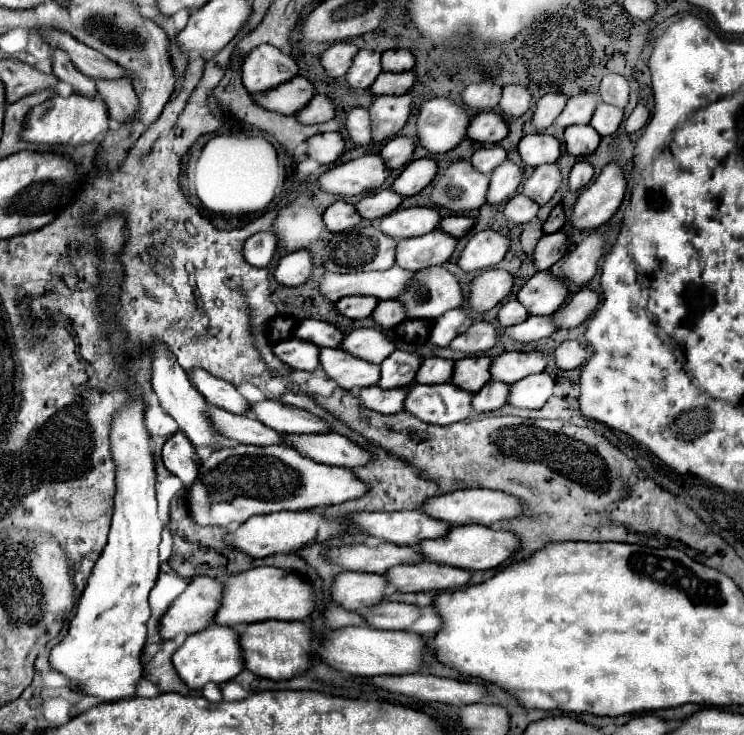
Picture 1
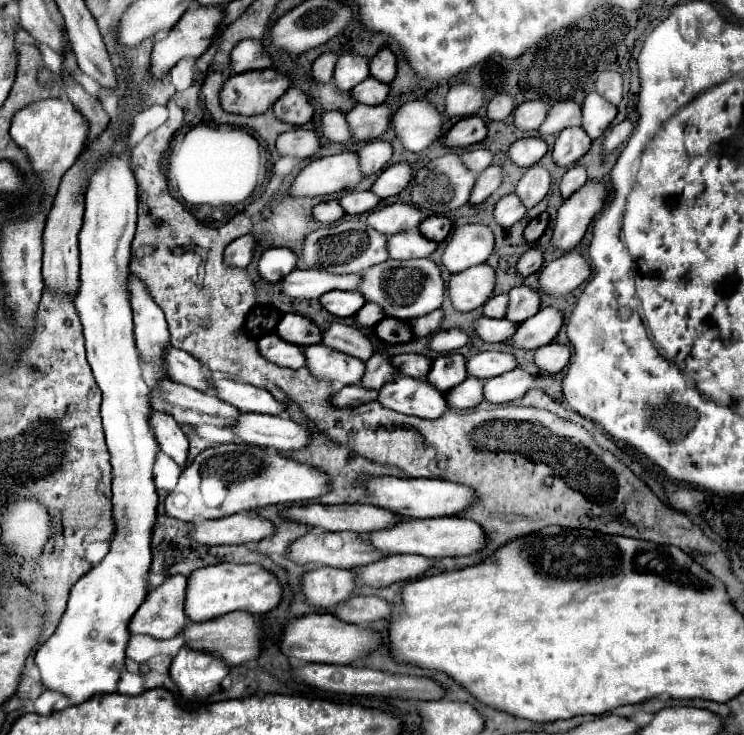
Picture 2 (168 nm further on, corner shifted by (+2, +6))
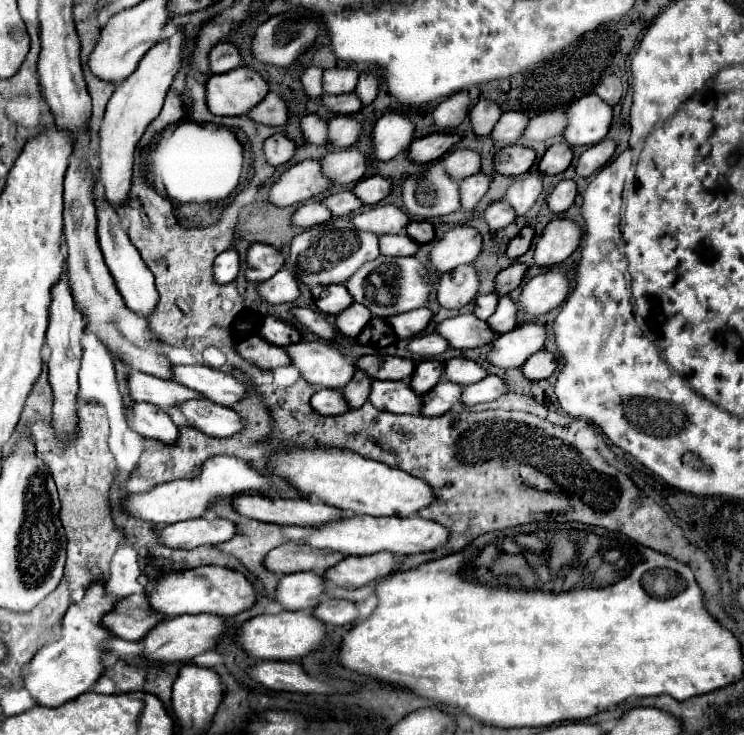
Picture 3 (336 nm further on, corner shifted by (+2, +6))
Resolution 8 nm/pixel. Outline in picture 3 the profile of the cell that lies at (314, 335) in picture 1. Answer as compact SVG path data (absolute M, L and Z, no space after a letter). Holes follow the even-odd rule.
M266 317L266 319L262 321L262 325L260 325L260 329L258 329L258 335L260 335L264 341L268 341L268 343L272 343L272 345L280 345L280 347L288 347L288 345L298 343L298 341L302 339L300 333L298 333L292 325L284 323L284 321L280 321L280 319L274 319L274 317Z

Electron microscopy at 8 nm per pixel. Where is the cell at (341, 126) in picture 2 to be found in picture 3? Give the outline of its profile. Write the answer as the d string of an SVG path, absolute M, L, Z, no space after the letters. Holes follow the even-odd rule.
M306 115L300 119L302 135L312 145L328 145L328 123L318 115Z

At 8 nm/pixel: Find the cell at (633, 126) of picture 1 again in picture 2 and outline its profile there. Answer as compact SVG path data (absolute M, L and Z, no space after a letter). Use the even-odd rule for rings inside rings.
M624 119L622 123L614 125L604 139L604 151L614 151L618 145L622 145L632 135L632 131L634 131L634 123L630 119Z

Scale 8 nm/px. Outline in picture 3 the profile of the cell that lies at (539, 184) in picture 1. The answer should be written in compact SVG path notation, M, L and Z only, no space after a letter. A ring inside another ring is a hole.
M524 175L518 177L506 191L504 201L514 207L518 215L524 215L542 193L542 181L538 175Z

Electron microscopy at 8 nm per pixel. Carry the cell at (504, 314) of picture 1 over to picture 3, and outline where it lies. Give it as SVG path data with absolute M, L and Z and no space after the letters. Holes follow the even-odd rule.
M494 293L490 295L478 295L476 297L476 307L474 307L474 315L482 321L486 321L494 311L496 311L496 303L498 303L498 297Z

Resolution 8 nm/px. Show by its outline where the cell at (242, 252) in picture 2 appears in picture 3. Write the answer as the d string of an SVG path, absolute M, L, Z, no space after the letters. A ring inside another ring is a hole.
M234 249L220 253L214 261L214 281L222 283L222 285L232 283L238 275L238 265L240 265L240 259Z

